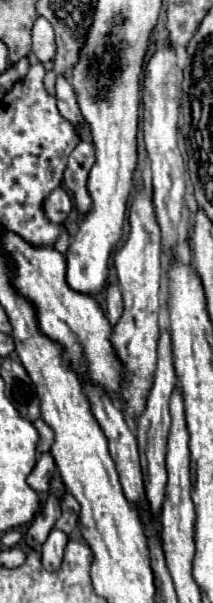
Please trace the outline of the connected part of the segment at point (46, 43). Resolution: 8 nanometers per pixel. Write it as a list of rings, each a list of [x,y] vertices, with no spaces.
[[[37,17],[33,25],[31,51],[41,63],[49,63],[55,57],[55,33],[45,17]]]

